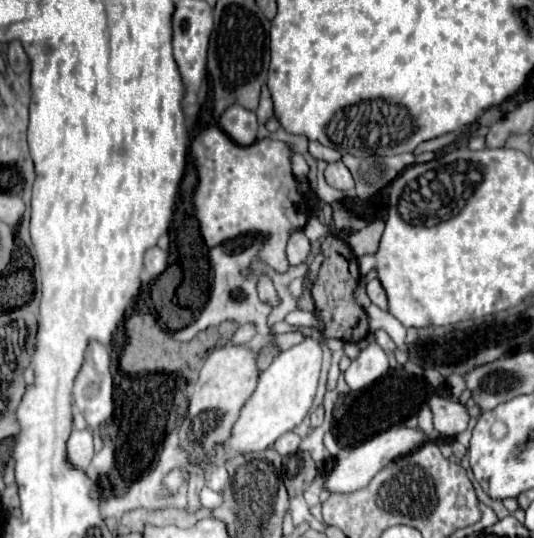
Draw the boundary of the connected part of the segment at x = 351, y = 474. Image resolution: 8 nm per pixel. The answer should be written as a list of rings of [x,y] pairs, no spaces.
[[[393,427],[393,429],[389,429],[389,431],[381,433],[381,435],[365,441],[363,445],[349,449],[343,457],[339,455],[337,461],[335,461],[335,467],[331,469],[331,473],[323,477],[323,489],[329,491],[329,493],[353,493],[357,489],[363,489],[365,485],[369,485],[373,475],[377,475],[387,463],[391,463],[393,459],[417,449],[425,441],[429,441],[429,437],[425,437],[419,429]]]

